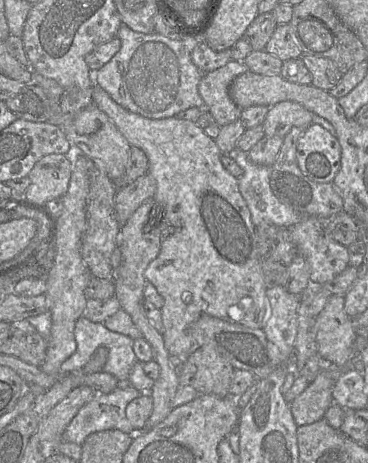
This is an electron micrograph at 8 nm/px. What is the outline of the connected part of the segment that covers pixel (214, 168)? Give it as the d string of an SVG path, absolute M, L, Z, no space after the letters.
M94 84L92 91L93 104L104 112L115 124L118 130L123 134L131 146L140 148L148 158L148 173L156 180L156 191L153 196L155 203L152 211L160 219L160 240L161 247L158 256L149 263L144 276L145 280L150 282L163 297L164 305L161 308L164 346L170 355L178 355L187 358L195 351L190 337L186 333L188 325L196 321L203 314L217 317L230 323L237 323L245 327L259 329L262 328L268 317L268 303L266 297L266 284L264 282L261 263L259 261L259 248L255 234L255 226L251 219L250 211L243 199L239 187L238 179L232 176L223 166L221 155L215 140L210 138L203 130L192 121L177 119L175 117L162 119L149 119L141 115L132 113L119 104L117 104L101 87Z

